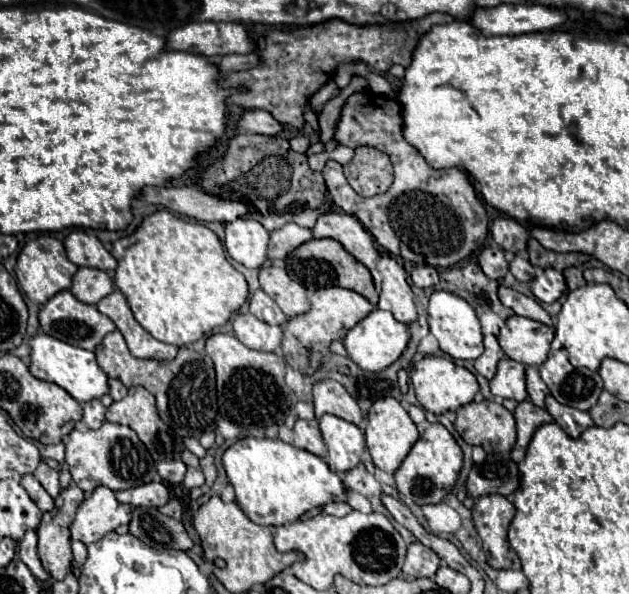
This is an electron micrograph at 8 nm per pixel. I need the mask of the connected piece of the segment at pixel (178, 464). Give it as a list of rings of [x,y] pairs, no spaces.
[[[169,461],[169,463],[159,463],[157,465],[157,471],[163,477],[163,481],[177,485],[177,483],[183,481],[187,467],[185,467],[183,461]]]

